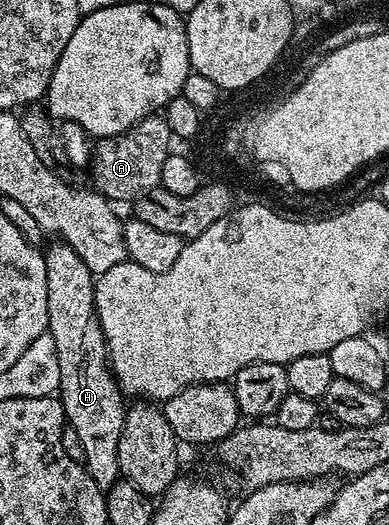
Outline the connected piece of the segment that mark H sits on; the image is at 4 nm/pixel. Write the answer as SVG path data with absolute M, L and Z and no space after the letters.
M54 242L44 255L48 274L48 331L56 342L56 358L60 362L58 392L62 409L67 425L80 438L86 473L98 488L105 490L120 479L117 454L128 408L122 405L124 393L110 370L106 339L94 309L96 276L84 266L80 254L65 242Z

